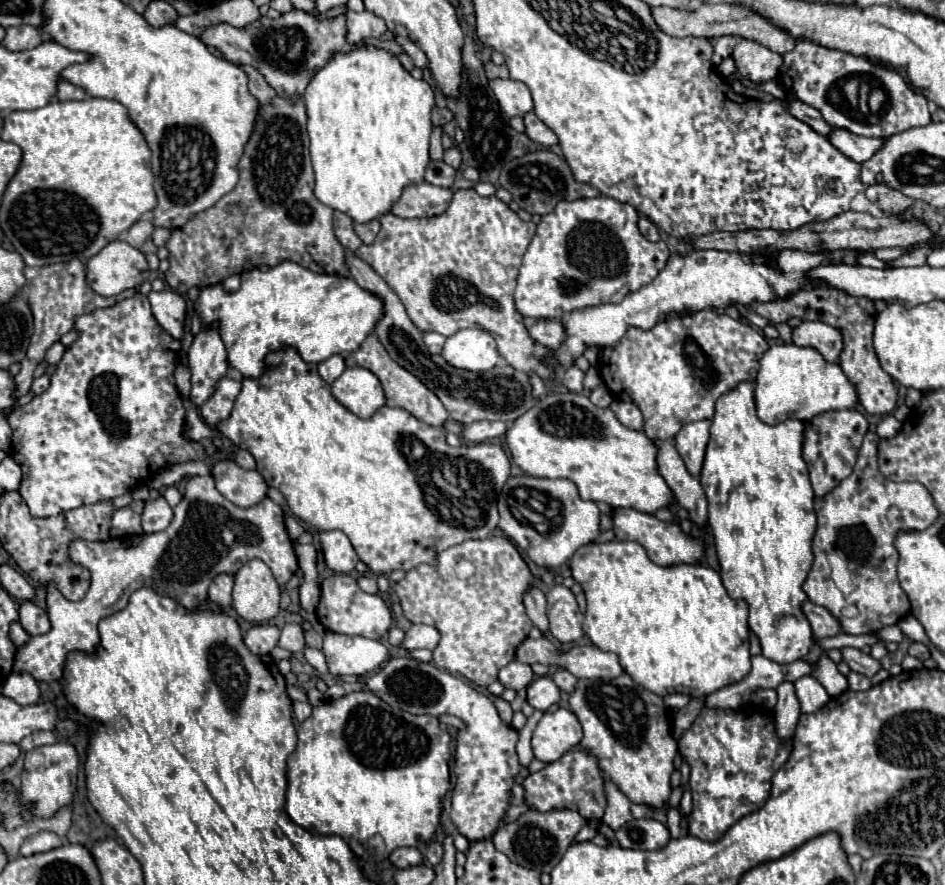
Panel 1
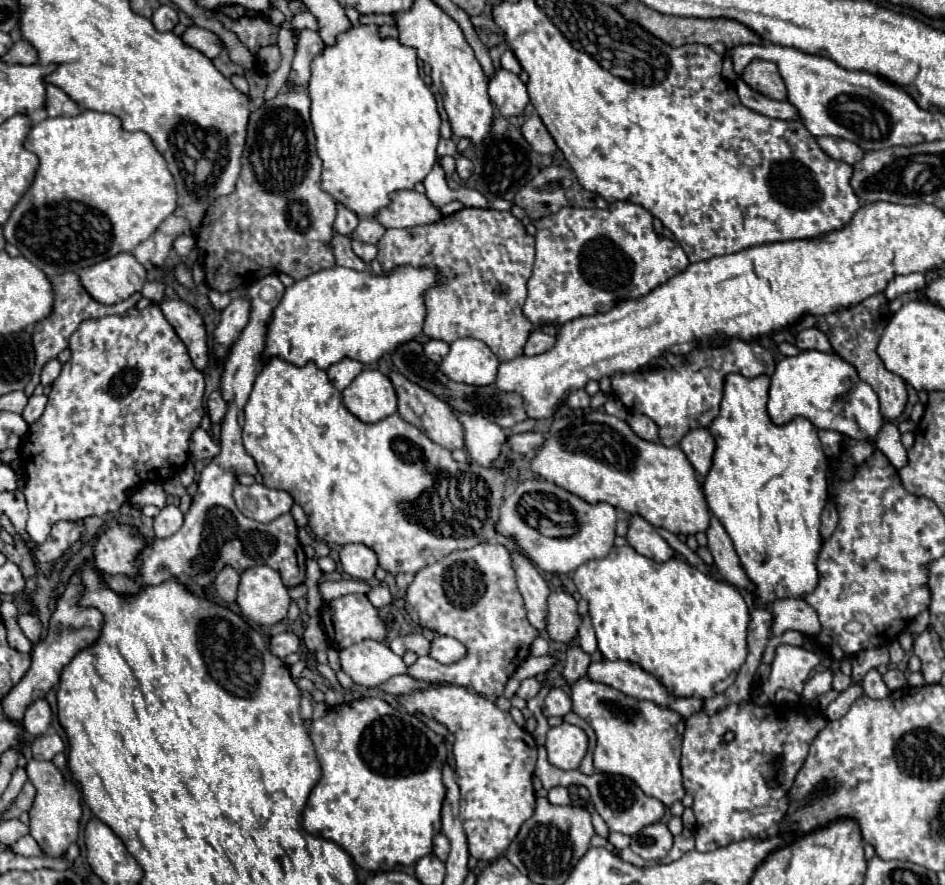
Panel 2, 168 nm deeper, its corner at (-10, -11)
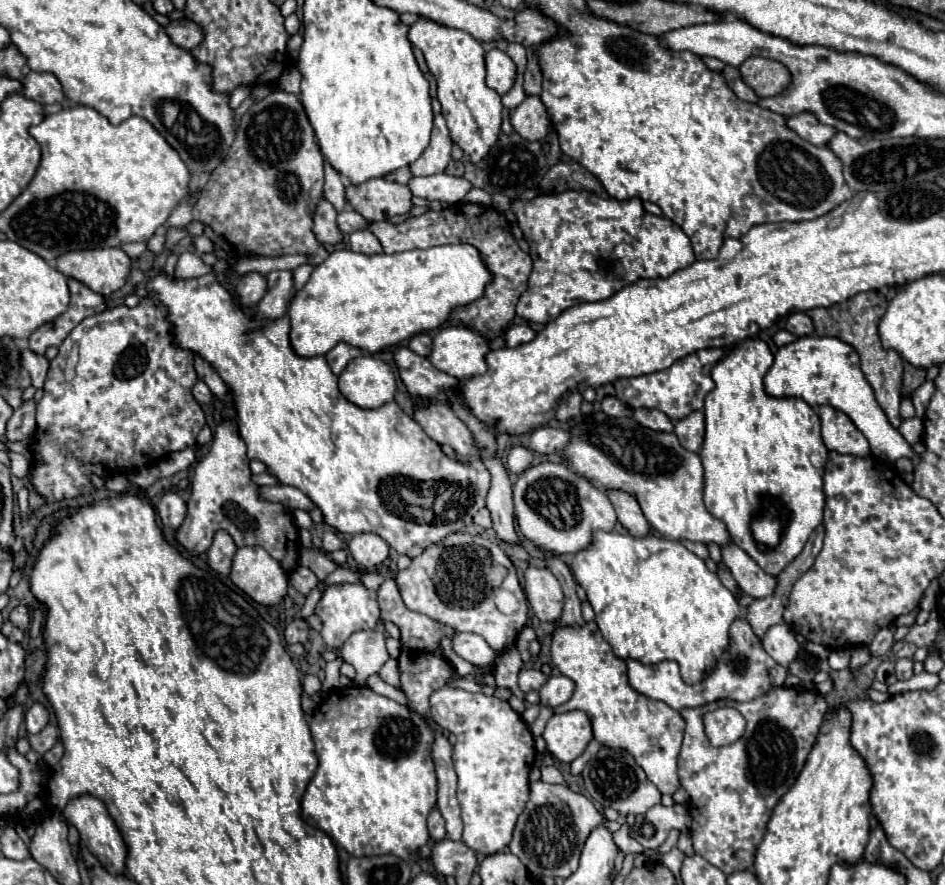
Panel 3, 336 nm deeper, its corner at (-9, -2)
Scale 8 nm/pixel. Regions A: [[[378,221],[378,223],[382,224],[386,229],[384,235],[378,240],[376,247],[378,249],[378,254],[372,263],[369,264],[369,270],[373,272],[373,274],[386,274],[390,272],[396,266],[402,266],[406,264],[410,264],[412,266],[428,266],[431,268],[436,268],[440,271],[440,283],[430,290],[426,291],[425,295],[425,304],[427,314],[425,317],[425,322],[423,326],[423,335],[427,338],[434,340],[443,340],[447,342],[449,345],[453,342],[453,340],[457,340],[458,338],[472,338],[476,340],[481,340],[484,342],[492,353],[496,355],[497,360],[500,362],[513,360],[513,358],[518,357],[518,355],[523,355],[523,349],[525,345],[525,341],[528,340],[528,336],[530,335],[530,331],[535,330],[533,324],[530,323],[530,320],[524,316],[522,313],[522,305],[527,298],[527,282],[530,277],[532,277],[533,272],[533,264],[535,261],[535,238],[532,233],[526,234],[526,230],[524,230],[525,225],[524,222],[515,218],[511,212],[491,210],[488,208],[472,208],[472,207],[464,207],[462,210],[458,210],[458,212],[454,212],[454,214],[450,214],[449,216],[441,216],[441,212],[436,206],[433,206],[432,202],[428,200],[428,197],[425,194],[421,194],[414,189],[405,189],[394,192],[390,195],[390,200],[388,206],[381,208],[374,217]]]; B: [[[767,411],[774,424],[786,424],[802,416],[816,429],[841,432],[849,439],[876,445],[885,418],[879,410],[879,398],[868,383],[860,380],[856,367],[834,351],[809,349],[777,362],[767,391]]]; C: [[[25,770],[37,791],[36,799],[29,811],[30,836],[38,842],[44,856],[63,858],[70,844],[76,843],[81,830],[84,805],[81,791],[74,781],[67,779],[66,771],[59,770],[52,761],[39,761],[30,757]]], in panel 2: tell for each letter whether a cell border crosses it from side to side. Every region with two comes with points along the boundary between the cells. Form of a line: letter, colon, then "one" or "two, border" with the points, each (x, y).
A: two, border (442, 216), (431, 223), (386, 229)
B: one
C: one

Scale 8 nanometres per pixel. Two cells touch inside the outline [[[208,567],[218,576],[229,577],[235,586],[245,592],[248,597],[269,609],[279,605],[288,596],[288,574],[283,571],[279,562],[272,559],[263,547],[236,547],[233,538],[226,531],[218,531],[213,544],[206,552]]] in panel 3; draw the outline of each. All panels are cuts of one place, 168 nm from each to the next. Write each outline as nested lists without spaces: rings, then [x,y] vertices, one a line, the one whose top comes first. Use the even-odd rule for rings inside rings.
[[[218,531],[214,536],[213,544],[206,552],[208,567],[214,570],[218,576],[229,576],[237,548],[229,533]]]
[[[263,547],[237,548],[229,579],[248,597],[269,609],[288,596],[288,574]]]

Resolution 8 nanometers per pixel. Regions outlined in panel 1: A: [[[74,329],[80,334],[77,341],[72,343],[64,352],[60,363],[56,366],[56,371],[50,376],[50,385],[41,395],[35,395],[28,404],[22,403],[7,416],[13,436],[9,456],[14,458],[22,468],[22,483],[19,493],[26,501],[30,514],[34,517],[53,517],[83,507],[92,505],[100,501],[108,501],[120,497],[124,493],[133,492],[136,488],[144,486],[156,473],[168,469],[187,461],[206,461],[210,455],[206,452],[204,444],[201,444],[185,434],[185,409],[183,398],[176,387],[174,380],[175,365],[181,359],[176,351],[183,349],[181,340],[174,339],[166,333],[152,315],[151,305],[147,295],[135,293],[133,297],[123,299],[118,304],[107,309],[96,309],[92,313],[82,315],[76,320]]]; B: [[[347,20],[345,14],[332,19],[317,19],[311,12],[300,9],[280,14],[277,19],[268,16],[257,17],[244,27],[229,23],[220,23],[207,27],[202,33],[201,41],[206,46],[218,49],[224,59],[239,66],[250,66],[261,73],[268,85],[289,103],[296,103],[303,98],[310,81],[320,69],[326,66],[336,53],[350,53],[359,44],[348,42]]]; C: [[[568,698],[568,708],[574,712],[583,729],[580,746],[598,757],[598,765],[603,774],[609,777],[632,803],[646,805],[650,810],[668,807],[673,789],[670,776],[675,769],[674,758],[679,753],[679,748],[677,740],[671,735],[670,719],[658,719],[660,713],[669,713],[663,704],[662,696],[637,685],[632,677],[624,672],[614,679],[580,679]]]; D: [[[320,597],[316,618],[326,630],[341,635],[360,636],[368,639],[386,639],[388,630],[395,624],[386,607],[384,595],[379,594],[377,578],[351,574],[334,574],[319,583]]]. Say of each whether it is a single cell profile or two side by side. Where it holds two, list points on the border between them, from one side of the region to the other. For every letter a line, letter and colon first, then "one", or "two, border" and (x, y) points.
A: one
B: one
C: one
D: two, border (357, 577), (357, 583), (364, 590), (371, 594), (378, 594)

